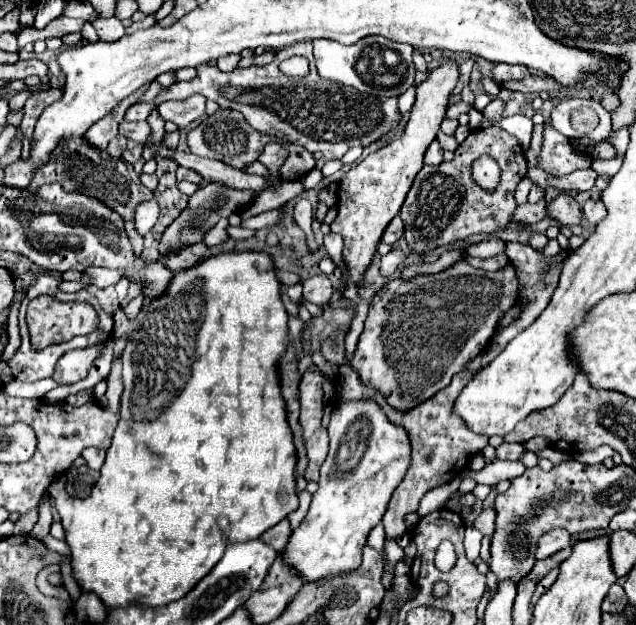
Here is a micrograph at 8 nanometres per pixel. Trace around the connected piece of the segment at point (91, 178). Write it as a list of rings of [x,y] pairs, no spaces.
[[[81,136],[81,140],[65,140],[65,144],[59,144],[53,150],[53,160],[49,160],[49,164],[43,164],[41,168],[37,168],[37,172],[33,172],[29,190],[37,190],[43,184],[57,182],[67,192],[81,192],[81,194],[101,200],[107,208],[113,208],[125,220],[125,230],[127,230],[129,242],[133,246],[135,256],[139,258],[141,250],[143,250],[143,238],[135,232],[133,216],[135,216],[135,208],[141,202],[153,198],[153,192],[141,184],[139,174],[133,170],[133,164],[125,162],[123,158],[113,158],[107,152],[97,152],[97,148],[87,148],[87,144],[83,140],[85,138]]]

